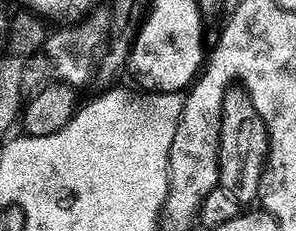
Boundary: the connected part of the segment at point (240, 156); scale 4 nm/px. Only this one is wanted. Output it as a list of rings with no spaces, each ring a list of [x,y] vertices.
[[[242,86],[228,88],[221,108],[217,184],[229,194],[233,194],[233,198],[240,206],[251,206],[258,201],[262,172],[267,164],[269,150],[270,138],[267,137],[266,124],[253,106],[253,100],[246,88]]]

